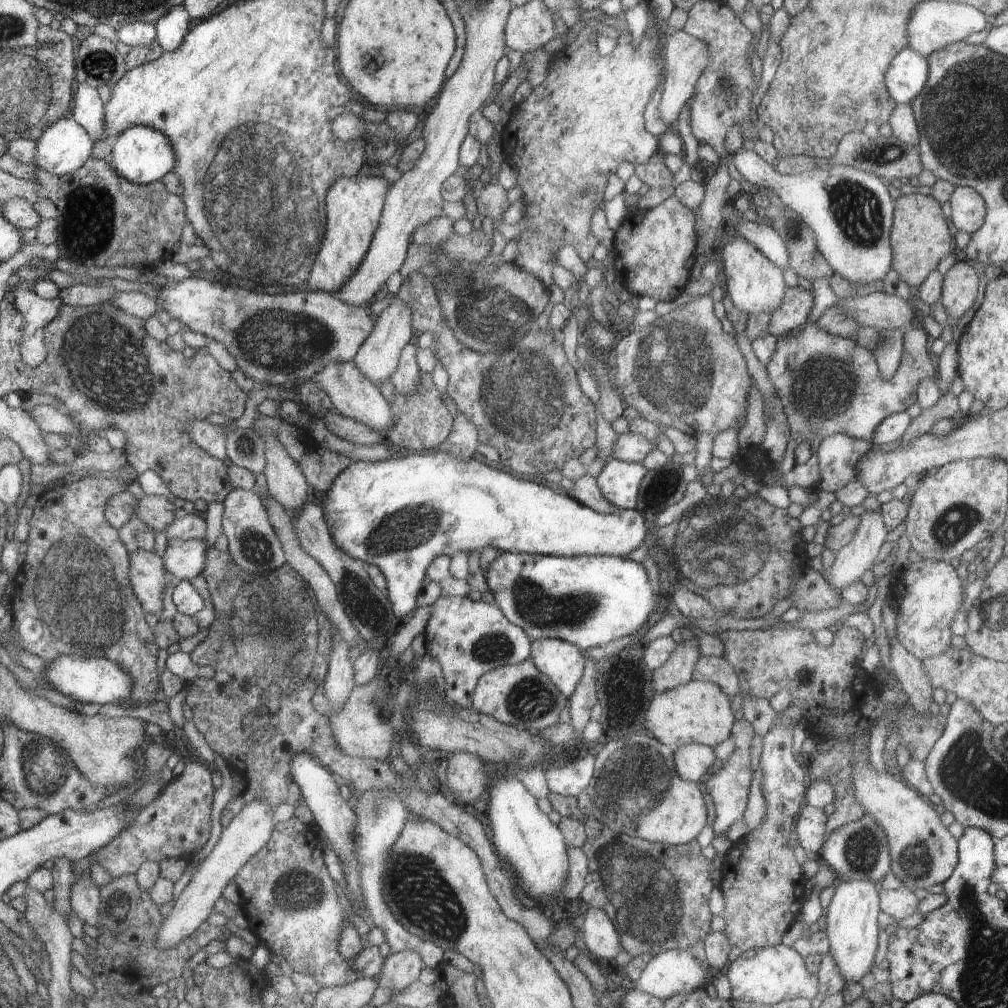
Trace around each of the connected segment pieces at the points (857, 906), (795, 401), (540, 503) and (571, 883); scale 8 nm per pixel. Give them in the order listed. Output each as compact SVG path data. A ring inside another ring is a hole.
M844 880L836 885L836 892L826 912L826 934L830 940L835 966L840 968L846 984L860 983L871 971L878 950L880 898L876 891L876 882L870 880Z
M816 323L804 326L796 336L778 337L776 350L766 369L788 420L789 442L780 464L767 460L760 448L745 450L743 470L760 480L776 476L786 489L794 486L806 490L818 488L821 482L817 454L820 442L832 434L848 434L856 440L873 443L874 430L888 416L907 411L917 402L920 382L937 377L936 361L927 344L927 333L920 324L905 330L900 365L894 376L884 377L868 348L862 348L855 339L828 334L826 330L820 330ZM807 440L811 444L812 456L804 464L798 464L794 452L801 442Z
M432 450L432 451L412 451L406 458L394 458L388 460L380 460L378 462L355 462L350 464L346 471L334 480L333 487L328 491L328 496L324 501L324 517L326 524L330 528L330 535L334 538L334 544L340 546L340 550L344 550L348 556L355 560L360 560L366 565L373 564L380 569L386 578L386 590L388 590L387 598L392 602L391 608L394 615L401 619L403 616L410 614L417 607L418 596L424 590L424 578L428 576L430 564L433 564L438 556L447 555L451 557L460 552L481 551L488 546L498 548L502 552L512 552L520 554L540 554L542 556L601 556L613 555L614 557L627 557L629 553L636 550L644 544L644 536L646 528L649 524L647 518L642 518L642 514L635 509L617 509L614 513L600 513L596 509L589 508L588 505L582 505L568 492L554 492L552 488L543 486L540 482L524 480L516 478L507 472L492 468L479 456L470 458L470 460L462 460L461 457L453 456L452 453Z
M568 847L569 879L566 880L562 896L567 900L578 899L586 886L591 872L588 856L577 847Z

